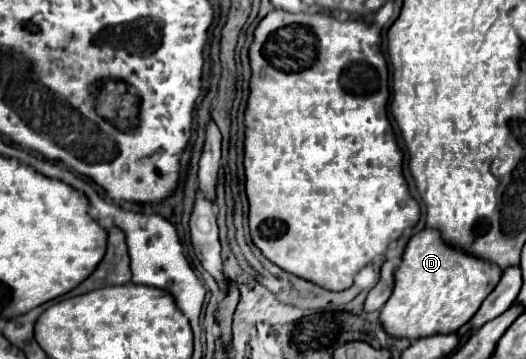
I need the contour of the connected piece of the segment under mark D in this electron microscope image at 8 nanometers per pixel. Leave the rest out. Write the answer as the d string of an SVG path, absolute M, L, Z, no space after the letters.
M427 228L409 240L401 256L401 264L395 270L393 278L395 278L393 292L379 310L379 322L383 324L385 332L393 338L425 338L431 334L451 334L463 324L467 324L473 318L473 314L479 310L485 296L497 286L501 274L495 268L495 264L487 264L485 260L475 260L473 256L467 256L447 246L439 238L439 232Z

